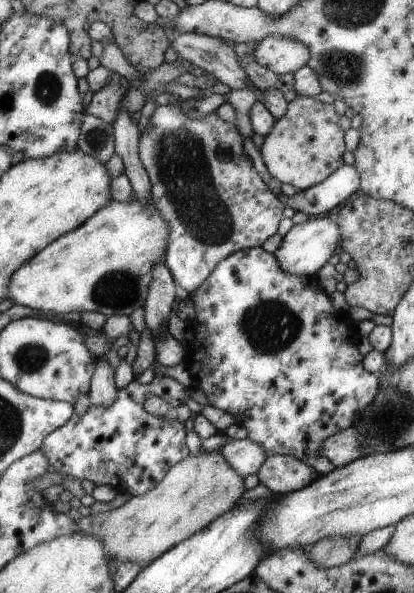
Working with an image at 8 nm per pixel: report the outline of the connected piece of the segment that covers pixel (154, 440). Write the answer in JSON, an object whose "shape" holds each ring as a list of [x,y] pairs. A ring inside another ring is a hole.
{"shape":[[[167,374],[155,375],[150,383],[140,383],[132,380],[125,388],[118,389],[115,402],[107,408],[91,405],[84,416],[72,414],[72,417],[59,429],[55,429],[45,437],[41,446],[45,456],[50,462],[50,468],[54,468],[62,475],[79,479],[91,480],[95,485],[109,485],[116,488],[119,493],[127,493],[132,497],[149,493],[155,489],[158,483],[164,480],[167,474],[178,463],[184,461],[190,455],[190,450],[186,447],[185,437],[187,426],[185,423],[177,421],[167,421],[148,414],[144,408],[145,399],[151,394],[160,396],[169,404],[176,407],[186,404],[189,388],[179,383]]]}

